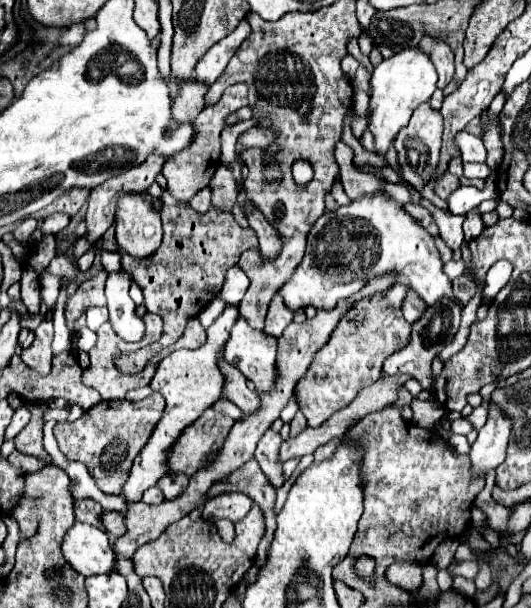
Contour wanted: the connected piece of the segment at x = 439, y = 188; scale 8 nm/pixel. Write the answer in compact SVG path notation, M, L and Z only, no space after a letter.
M445 172L445 174L439 178L439 182L435 182L435 194L437 194L439 198L447 200L449 194L455 192L459 186L461 186L461 184L459 184L459 178L453 176L453 174L449 174L449 172Z

